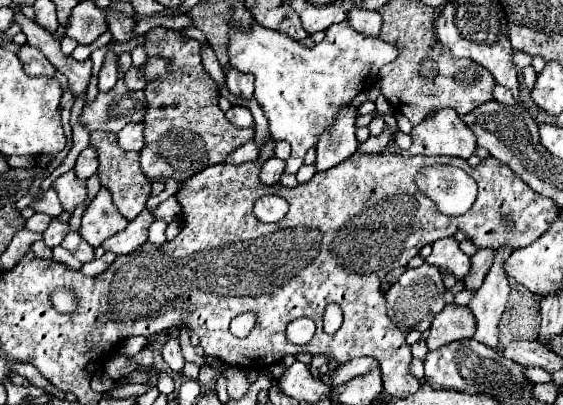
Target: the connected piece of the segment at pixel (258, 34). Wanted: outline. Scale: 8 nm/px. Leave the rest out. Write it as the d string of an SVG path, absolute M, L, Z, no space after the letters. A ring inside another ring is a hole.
M257 21L251 23L251 29L235 23L229 37L231 67L255 75L255 99L269 121L271 135L291 143L291 155L284 171L289 174L296 174L303 165L307 149L335 121L339 107L369 89L369 79L373 85L381 63L387 65L395 57L397 49L391 43L353 31L347 21L331 25L325 31L325 39L311 49L285 33L261 27Z

